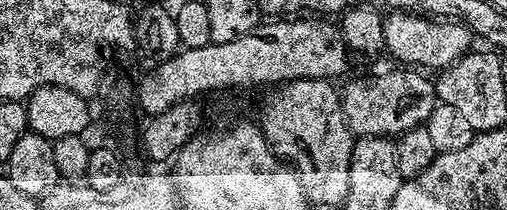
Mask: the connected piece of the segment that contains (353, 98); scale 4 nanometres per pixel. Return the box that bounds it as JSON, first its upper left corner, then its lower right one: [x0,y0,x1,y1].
[341,69,437,137]

